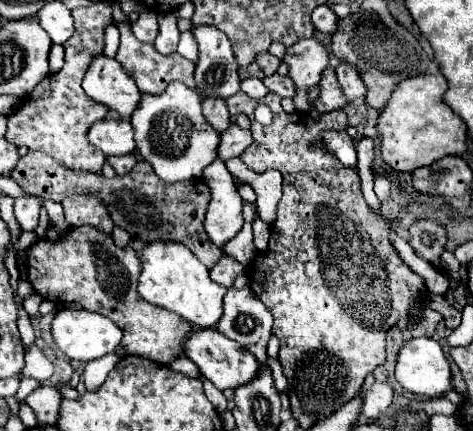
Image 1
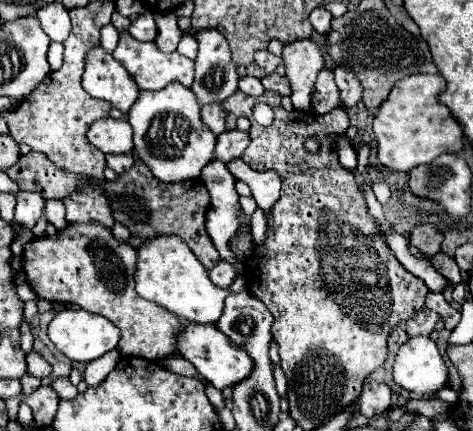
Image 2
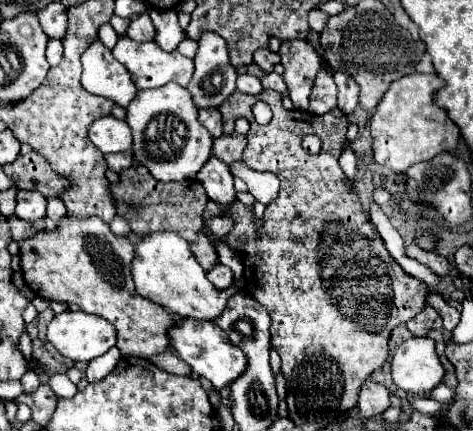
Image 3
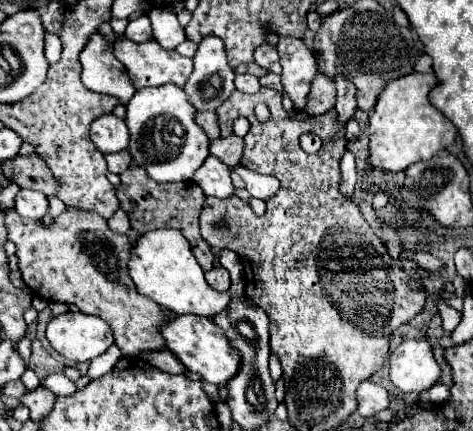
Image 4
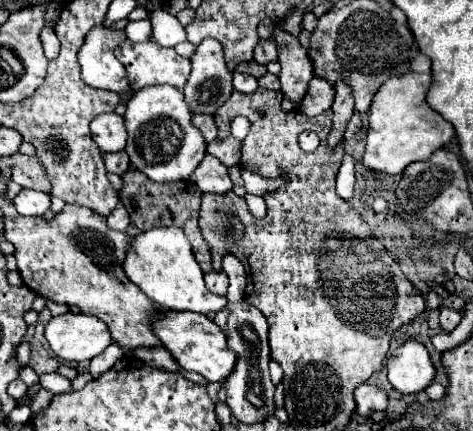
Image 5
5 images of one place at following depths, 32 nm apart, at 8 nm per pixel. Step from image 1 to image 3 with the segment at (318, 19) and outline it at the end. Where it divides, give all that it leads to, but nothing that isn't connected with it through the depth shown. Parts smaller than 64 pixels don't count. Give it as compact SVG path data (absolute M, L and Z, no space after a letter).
M314 8L314 10L308 14L308 22L310 22L310 28L312 28L314 32L320 32L320 30L324 28L326 20L328 20L328 14L320 12L318 8Z

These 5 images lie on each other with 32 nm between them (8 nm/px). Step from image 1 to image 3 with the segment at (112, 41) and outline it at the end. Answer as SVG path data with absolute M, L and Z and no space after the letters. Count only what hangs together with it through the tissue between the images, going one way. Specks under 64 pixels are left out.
M110 23L103 24L98 31L98 37L103 44L106 44L110 50L114 48L114 44L118 41L118 34L115 32Z

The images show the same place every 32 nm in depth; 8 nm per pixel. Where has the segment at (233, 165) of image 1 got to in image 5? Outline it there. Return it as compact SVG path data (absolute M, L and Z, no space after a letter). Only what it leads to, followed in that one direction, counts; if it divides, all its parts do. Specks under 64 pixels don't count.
M242 170L242 178L244 178L244 188L246 188L246 192L256 194L256 196L262 196L266 190L272 192L272 190L276 190L276 188L280 186L280 180L278 180L278 178L266 180L266 178L262 178L262 176L250 172L250 170Z

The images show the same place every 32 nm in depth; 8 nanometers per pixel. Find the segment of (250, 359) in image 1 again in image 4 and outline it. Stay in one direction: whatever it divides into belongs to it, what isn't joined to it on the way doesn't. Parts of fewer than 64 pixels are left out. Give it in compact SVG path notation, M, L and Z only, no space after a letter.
M170 314L170 320L166 320L160 326L160 334L164 336L166 348L184 364L186 370L198 372L204 380L212 384L226 384L240 366L240 354L230 348L228 338L224 338L224 330L218 328L212 320L208 318L198 318L198 316L176 316Z

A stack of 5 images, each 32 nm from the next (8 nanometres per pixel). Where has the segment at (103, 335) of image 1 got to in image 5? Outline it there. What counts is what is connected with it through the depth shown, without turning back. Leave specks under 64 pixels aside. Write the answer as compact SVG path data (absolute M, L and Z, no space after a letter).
M72 312L52 316L44 328L44 338L48 340L52 352L66 362L92 360L108 344L112 344L108 326L102 320Z

